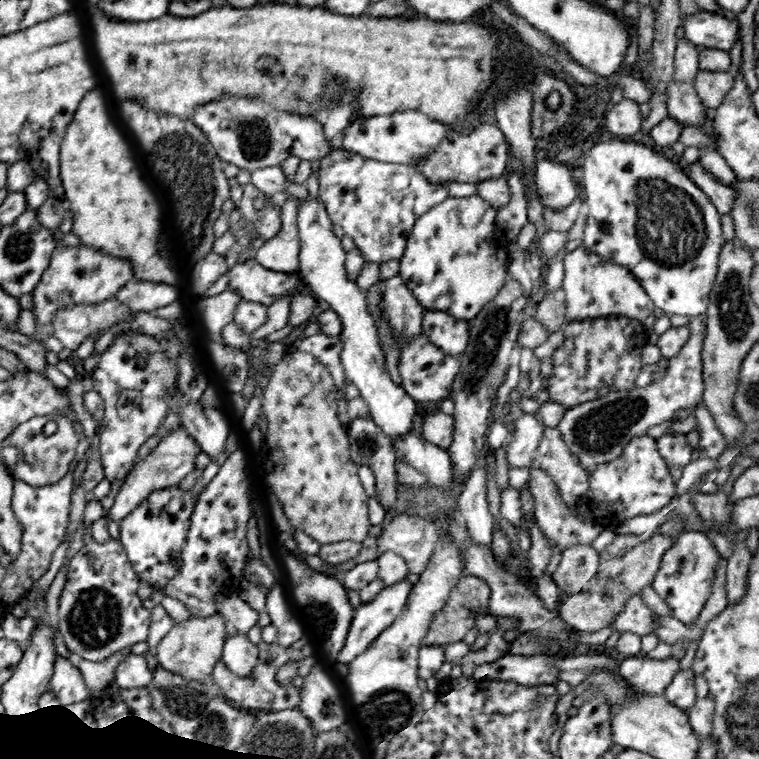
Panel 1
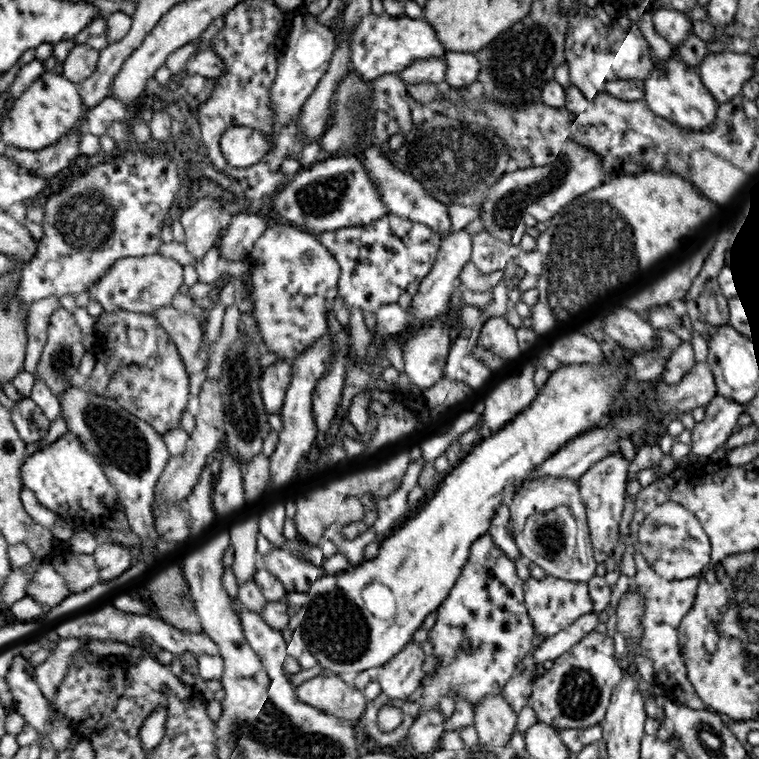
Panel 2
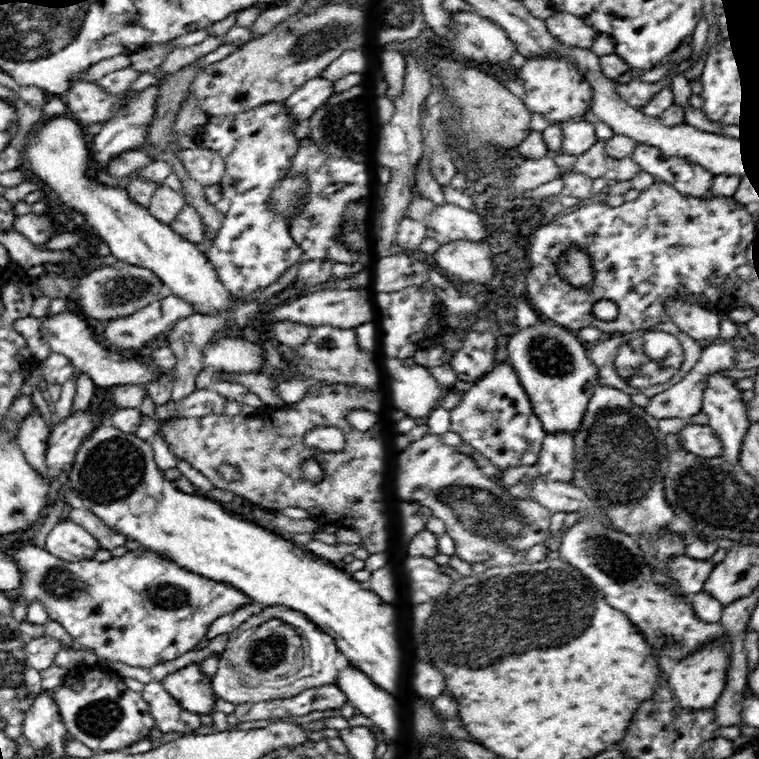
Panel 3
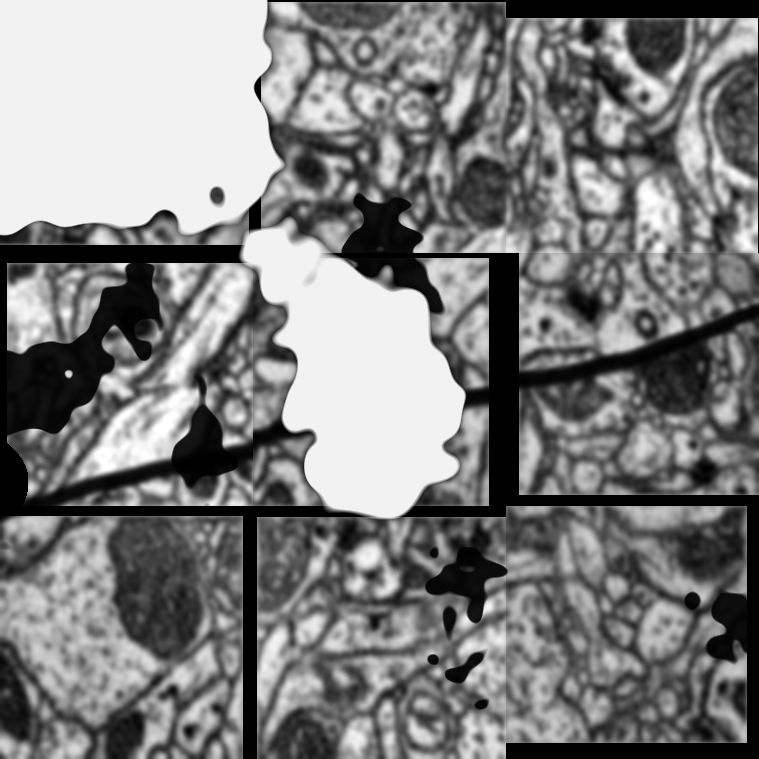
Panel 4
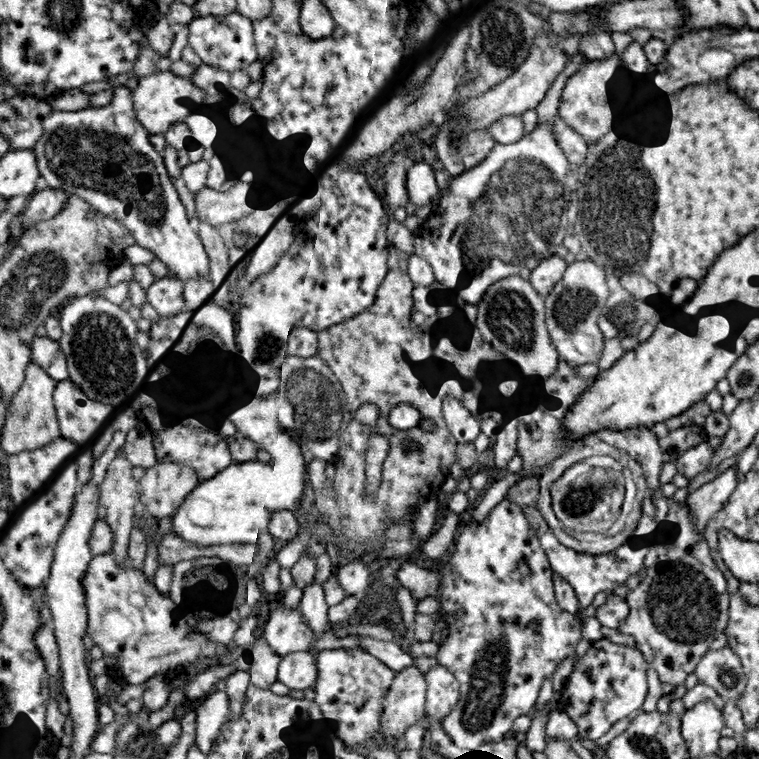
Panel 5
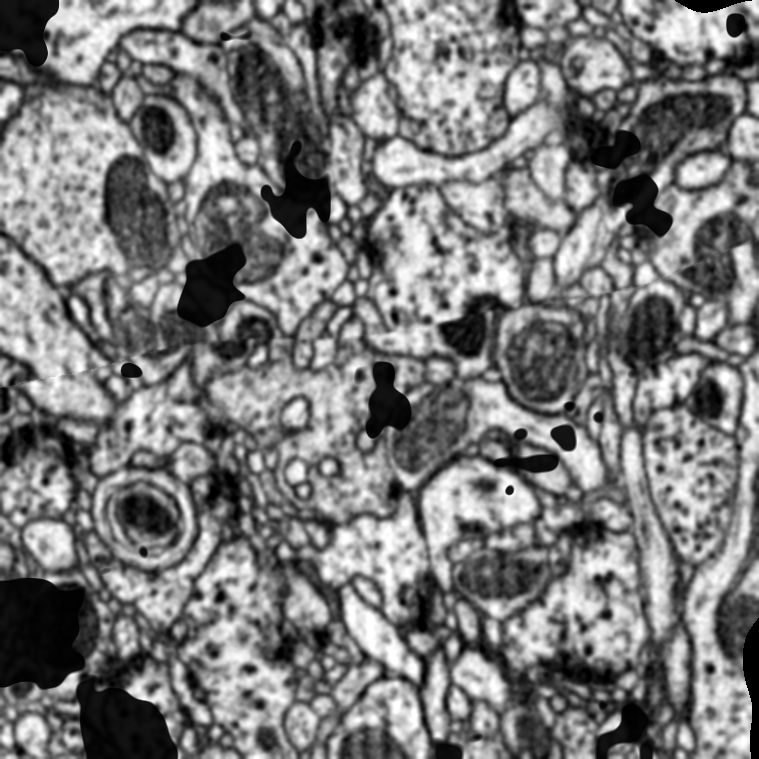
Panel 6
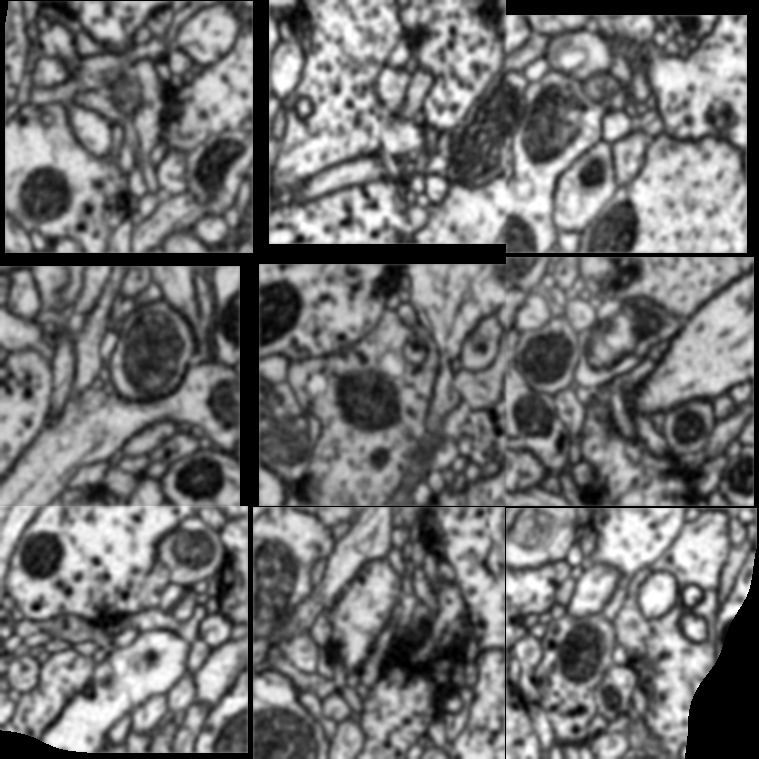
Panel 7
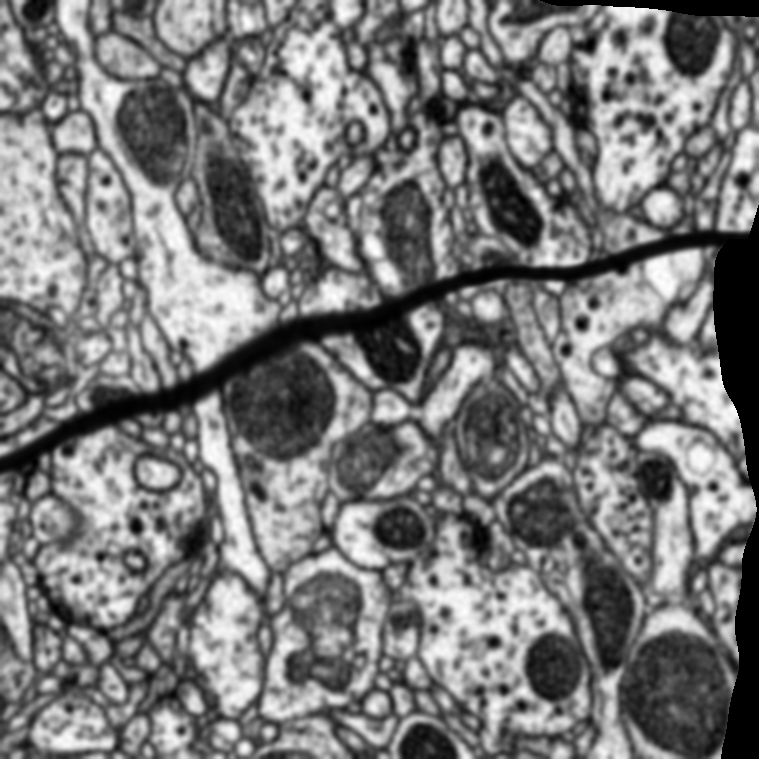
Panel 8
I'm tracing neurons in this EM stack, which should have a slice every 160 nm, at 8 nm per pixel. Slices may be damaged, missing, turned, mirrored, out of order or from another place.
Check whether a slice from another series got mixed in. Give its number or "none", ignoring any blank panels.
none

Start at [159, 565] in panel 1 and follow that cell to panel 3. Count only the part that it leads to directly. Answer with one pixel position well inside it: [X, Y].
[192, 690]

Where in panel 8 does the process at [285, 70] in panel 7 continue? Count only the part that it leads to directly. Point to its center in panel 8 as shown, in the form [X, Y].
[450, 159]

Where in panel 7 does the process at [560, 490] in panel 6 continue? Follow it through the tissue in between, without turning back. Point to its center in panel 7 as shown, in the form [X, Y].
[146, 443]

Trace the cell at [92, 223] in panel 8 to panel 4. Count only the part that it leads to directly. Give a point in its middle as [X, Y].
[200, 718]

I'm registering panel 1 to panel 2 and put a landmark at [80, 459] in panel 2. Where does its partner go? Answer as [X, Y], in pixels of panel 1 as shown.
[629, 457]

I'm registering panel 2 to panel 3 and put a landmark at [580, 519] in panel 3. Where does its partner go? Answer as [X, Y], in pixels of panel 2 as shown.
[503, 209]

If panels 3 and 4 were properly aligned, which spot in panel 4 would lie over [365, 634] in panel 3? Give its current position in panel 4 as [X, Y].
[174, 410]

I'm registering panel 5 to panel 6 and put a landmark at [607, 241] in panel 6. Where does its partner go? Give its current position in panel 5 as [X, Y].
[167, 268]

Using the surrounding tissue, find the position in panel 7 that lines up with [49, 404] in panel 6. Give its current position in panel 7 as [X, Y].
[632, 438]

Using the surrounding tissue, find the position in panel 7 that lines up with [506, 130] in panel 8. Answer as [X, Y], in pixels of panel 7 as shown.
[241, 30]

